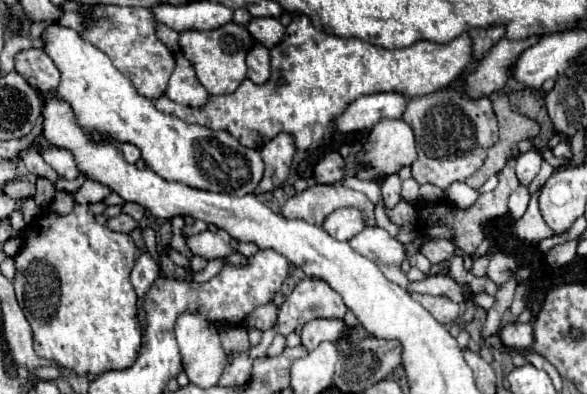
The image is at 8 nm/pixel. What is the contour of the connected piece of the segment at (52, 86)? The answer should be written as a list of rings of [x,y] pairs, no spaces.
[[[22,50],[16,56],[16,72],[20,72],[32,88],[50,96],[60,84],[60,70],[44,50]]]

